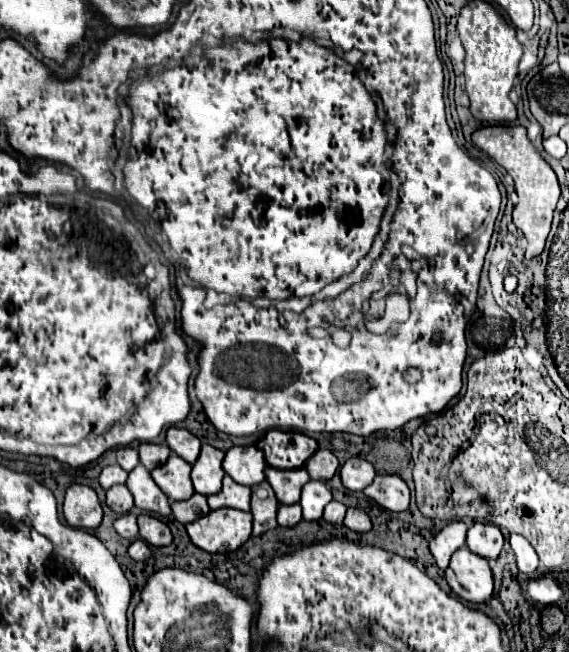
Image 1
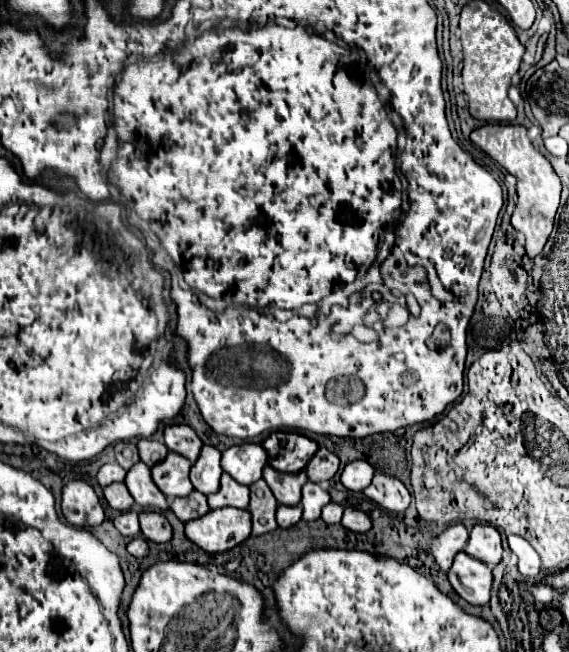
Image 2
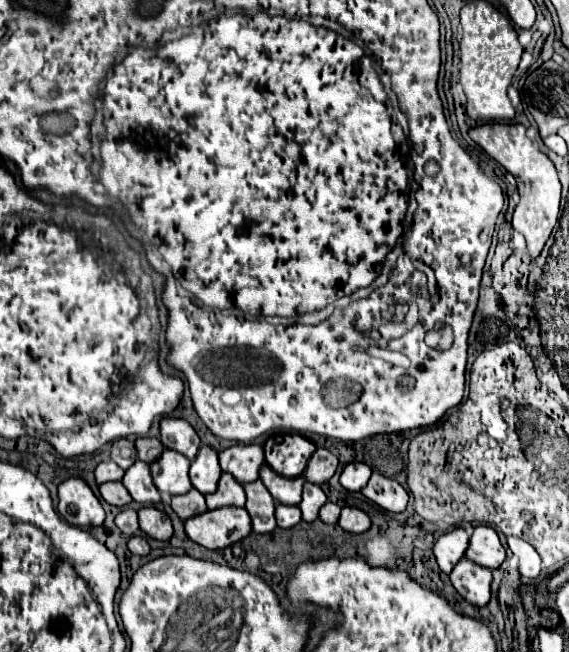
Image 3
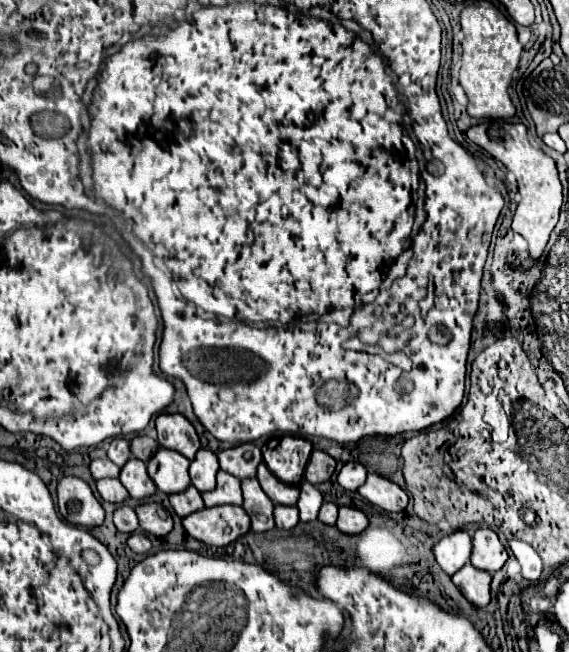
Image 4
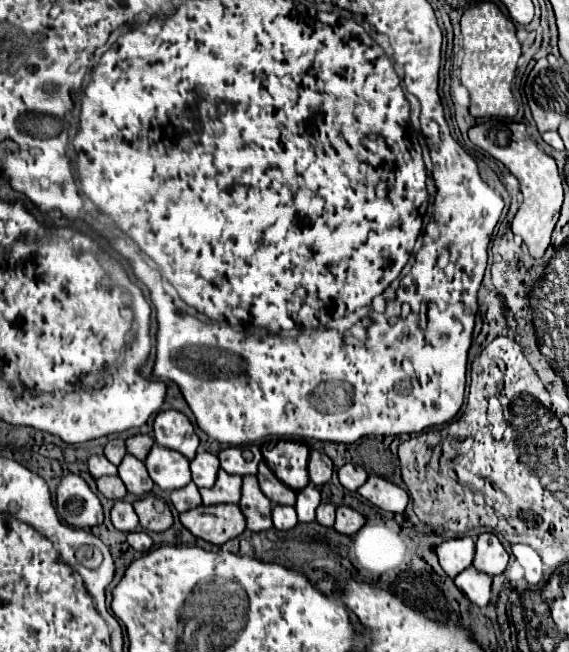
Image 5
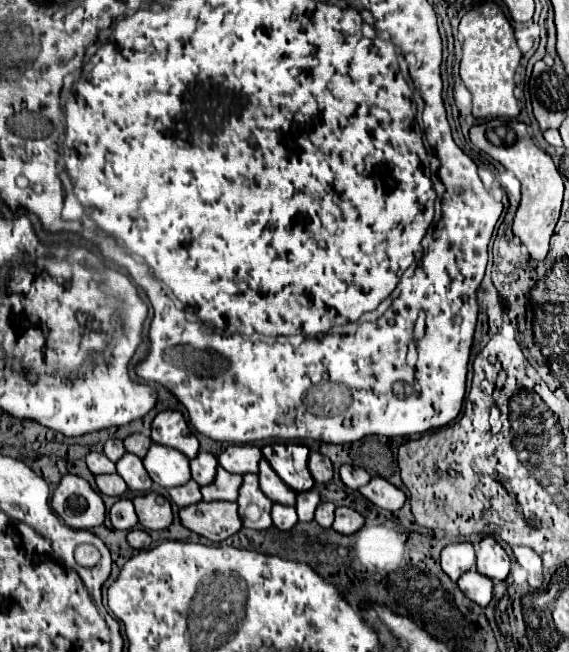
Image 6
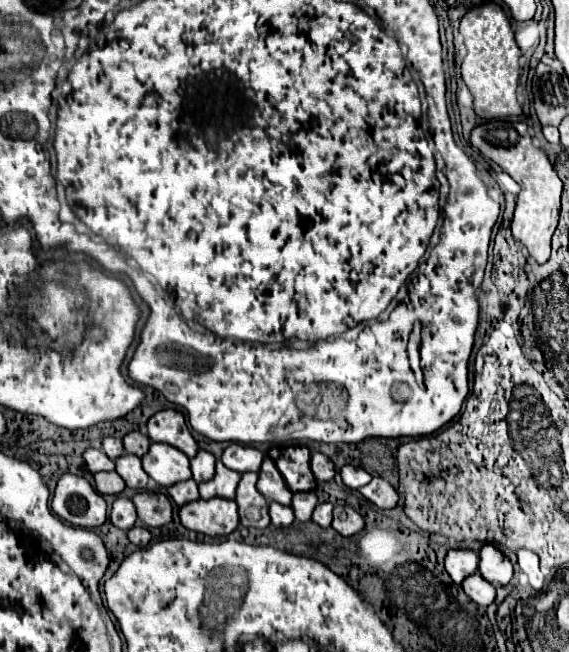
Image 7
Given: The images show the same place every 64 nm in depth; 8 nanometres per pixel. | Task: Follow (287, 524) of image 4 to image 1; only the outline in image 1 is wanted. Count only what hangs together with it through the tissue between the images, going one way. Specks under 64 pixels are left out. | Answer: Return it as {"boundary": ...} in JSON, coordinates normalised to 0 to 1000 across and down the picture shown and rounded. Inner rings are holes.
{"boundary":[[[517,773],[517,776],[489,776],[489,804],[499,807],[499,810],[510,810],[510,807],[520,807],[524,801],[531,798],[531,782],[527,782],[527,773]]]}

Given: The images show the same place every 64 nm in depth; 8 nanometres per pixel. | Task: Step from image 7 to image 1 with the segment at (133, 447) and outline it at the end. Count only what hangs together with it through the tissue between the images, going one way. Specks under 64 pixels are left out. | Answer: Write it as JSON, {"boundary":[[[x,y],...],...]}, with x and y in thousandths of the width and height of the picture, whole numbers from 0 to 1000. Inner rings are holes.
{"boundary":[[[250,678],[246,681],[246,709],[260,718],[271,721],[278,712],[288,712],[299,699],[299,687],[292,681],[271,681],[271,678]]]}

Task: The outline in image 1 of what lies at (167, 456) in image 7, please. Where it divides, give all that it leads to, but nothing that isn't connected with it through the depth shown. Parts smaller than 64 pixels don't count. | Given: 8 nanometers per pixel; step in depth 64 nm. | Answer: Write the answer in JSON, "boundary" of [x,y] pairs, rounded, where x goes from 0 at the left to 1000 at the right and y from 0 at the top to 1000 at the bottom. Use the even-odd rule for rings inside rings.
{"boundary":[[[306,693],[292,712],[267,721],[267,733],[299,767],[327,767],[341,758],[334,739],[334,712],[323,702],[313,702]]]}

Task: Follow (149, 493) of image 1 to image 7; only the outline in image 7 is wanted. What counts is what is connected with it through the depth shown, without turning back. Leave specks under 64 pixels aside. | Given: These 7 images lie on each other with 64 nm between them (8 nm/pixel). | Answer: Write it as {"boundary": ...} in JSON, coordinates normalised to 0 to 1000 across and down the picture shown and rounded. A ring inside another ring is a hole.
{"boundary":[[[221,693],[221,696],[207,699],[200,709],[204,709],[204,724],[218,733],[218,739],[221,739],[225,748],[232,748],[232,752],[257,748],[260,727],[250,721],[250,712],[246,712],[243,699]]]}

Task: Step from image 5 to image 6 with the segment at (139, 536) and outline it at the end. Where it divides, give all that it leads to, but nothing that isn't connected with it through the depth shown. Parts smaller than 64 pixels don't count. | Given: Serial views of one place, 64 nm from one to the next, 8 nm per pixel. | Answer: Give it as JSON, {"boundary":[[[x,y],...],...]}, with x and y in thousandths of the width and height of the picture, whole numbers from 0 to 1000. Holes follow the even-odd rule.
{"boundary":[[[236,810],[236,813],[225,816],[225,834],[232,840],[239,840],[239,844],[260,844],[264,831],[267,831],[264,819],[257,813],[250,813],[250,810]]]}

